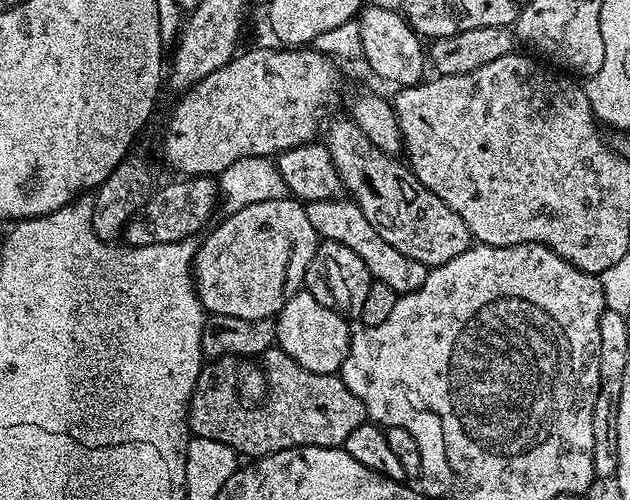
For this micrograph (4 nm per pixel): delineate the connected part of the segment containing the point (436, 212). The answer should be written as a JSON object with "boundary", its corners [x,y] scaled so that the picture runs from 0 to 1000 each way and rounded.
{"boundary":[[[556,236],[522,248],[516,274],[522,316],[573,428],[586,436],[592,460],[598,460],[617,492],[637,500],[637,508],[668,524],[681,540],[749,494],[751,474],[744,452],[732,444],[732,428],[719,428],[694,388],[659,358],[659,346],[638,318],[598,300]]]}

